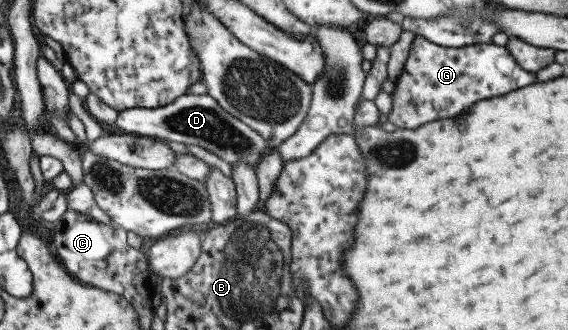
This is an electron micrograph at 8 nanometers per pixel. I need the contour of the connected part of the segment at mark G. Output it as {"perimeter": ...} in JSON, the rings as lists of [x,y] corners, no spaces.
{"perimeter":[[[415,36],[402,73],[395,81],[395,88],[391,93],[392,108],[387,116],[397,128],[416,129],[431,121],[456,117],[476,102],[490,99],[490,97],[498,97],[498,95],[506,95],[514,89],[520,89],[520,87],[526,87],[532,83],[536,83],[536,73],[522,69],[506,46],[498,46],[494,42],[484,42],[459,48],[444,47],[432,43],[425,37]]]}

